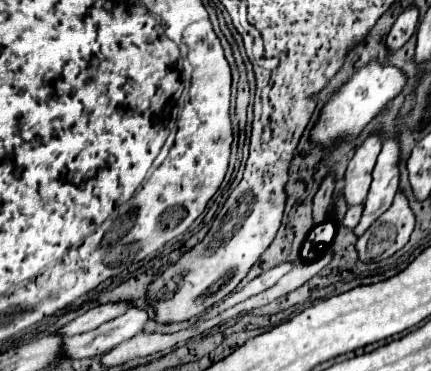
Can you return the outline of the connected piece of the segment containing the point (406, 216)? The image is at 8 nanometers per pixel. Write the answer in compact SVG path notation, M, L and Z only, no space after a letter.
M398 191L392 207L384 215L380 215L380 219L374 221L372 227L358 239L356 243L358 261L368 263L370 259L392 257L408 243L412 231L414 213L410 211L404 193Z

